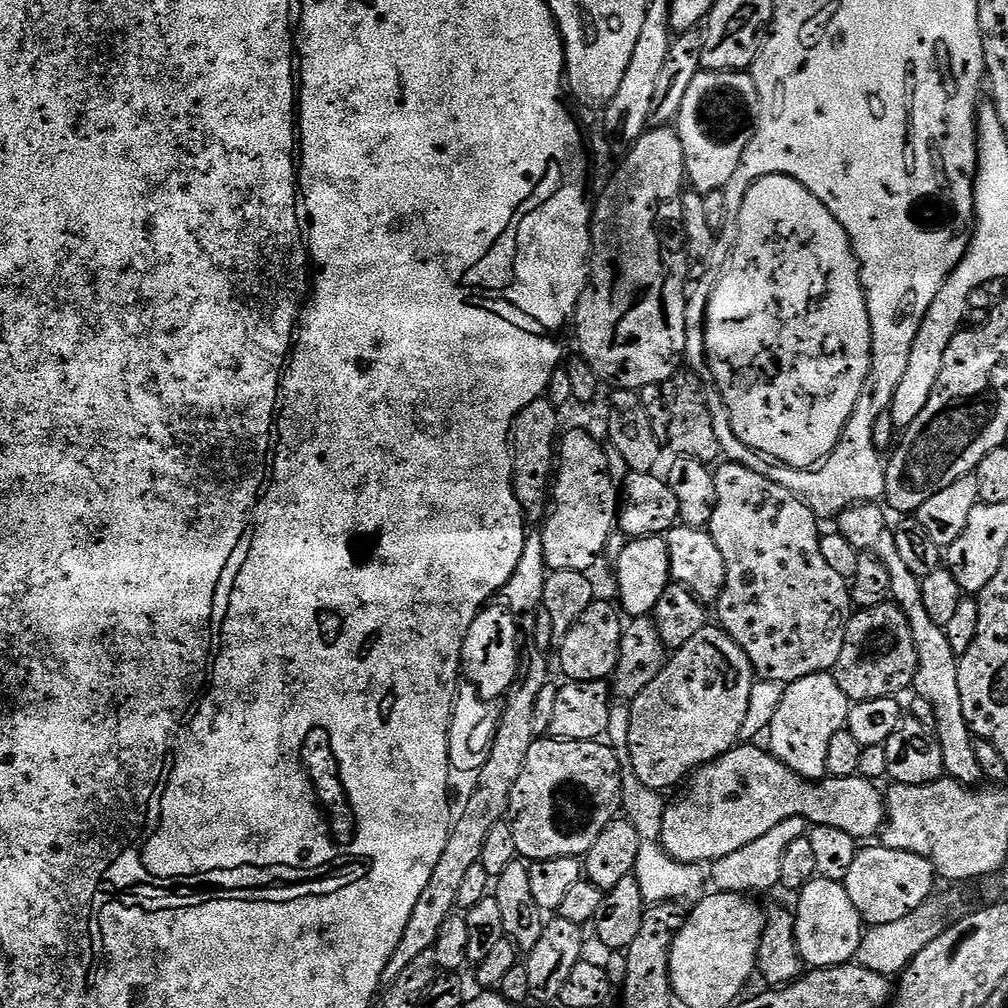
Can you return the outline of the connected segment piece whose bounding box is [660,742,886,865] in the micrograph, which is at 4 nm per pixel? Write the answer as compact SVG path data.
M744 742L731 748L727 754L711 760L703 768L696 769L683 785L684 793L673 804L664 809L661 819L661 846L675 860L684 864L703 865L704 860L715 862L735 857L743 848L755 845L764 836L771 836L779 824L801 816L809 820L812 826L835 826L837 830L846 830L858 842L864 842L867 836L875 837L883 829L886 819L886 800L871 780L855 776L833 776L822 780L804 780L798 773L791 772L771 751L763 747L755 748L752 742Z

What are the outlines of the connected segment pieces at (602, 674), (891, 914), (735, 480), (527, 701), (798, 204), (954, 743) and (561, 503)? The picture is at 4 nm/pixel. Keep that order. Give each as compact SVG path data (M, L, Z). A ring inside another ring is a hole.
M593 599L592 604L586 606L582 618L578 618L578 622L574 622L572 629L559 641L560 668L568 675L565 677L569 681L607 681L618 666L625 621L622 619L621 609L613 601L612 604L608 600Z
M861 847L857 851L850 874L846 874L842 882L846 894L850 894L850 902L854 902L854 910L858 910L861 921L868 926L906 918L906 914L918 910L922 902L929 900L938 885L936 868L925 856L910 854L906 850L875 847Z
M724 462L715 469L715 474L716 505L706 530L714 538L718 550L722 550L722 558L726 562L724 593L721 594L720 599L714 605L715 619L716 616L720 619L717 620L719 627L724 629L727 636L734 638L734 642L738 642L738 646L742 646L746 658L750 658L752 668L760 680L768 680L772 684L787 686L794 683L798 678L806 678L810 674L831 673L838 662L838 654L842 654L842 642L846 638L846 626L848 625L848 619L852 617L854 605L849 581L844 580L842 574L835 572L826 563L826 557L822 555L822 546L820 545L821 521L810 510L810 506L806 506L793 492L786 490L786 486L778 486L778 482L770 482L770 478L762 478L762 474L754 474L754 470L746 470L746 466Z
M536 654L540 656L523 657L522 671L517 676L516 680L508 688L506 699L502 704L500 713L500 725L496 731L496 737L492 743L492 753L486 762L486 766L482 766L482 770L478 774L480 780L476 784L476 789L472 792L472 797L468 800L468 805L464 808L464 813L455 817L452 831L448 834L446 842L446 850L442 850L442 858L438 858L438 866L434 866L434 874L430 874L430 882L426 882L426 890L422 890L422 898L418 898L418 903L414 906L414 913L410 916L410 922L407 923L406 930L403 931L403 936L399 940L398 946L391 955L390 962L387 963L386 970L383 971L382 982L389 984L395 978L398 978L406 965L415 958L418 958L420 953L431 951L436 943L438 931L442 928L442 923L445 922L448 916L453 915L456 908L456 899L458 898L458 889L462 886L462 881L466 879L466 873L470 871L470 866L479 864L480 855L482 854L482 845L486 842L486 834L490 834L490 830L494 830L494 826L500 820L505 819L508 815L508 803L510 802L510 794L514 782L518 782L518 774L522 774L522 766L526 762L526 754L530 754L530 746L533 740L537 739L537 734L534 732L534 708L535 702L538 699L538 694L541 693L542 686L550 680L548 674L547 655Z
M763 176L753 182L740 207L730 255L732 257L728 265L724 272L722 268L710 294L704 323L708 371L711 379L716 379L715 391L722 394L724 405L728 407L730 426L738 438L744 437L757 448L772 452L772 455L789 460L792 464L811 464L816 457L823 456L828 448L834 448L840 424L846 426L850 414L854 414L854 406L872 365L872 327L868 303L864 297L862 272L853 264L852 253L848 250L848 243L834 214L826 210L824 203L814 198L814 194L810 194L810 190L806 190L806 186L799 184L792 176Z
M876 502L855 504L847 508L838 517L838 530L861 553L880 560L890 570L890 586L892 600L906 614L906 622L910 622L910 634L914 634L914 650L918 650L918 666L916 667L916 683L914 692L928 703L932 716L936 719L934 731L942 746L942 762L944 776L956 780L959 784L976 786L985 779L982 762L978 762L978 754L974 754L974 737L966 722L966 714L962 714L962 693L958 690L958 658L950 647L950 638L946 638L943 628L939 628L930 618L926 606L922 606L921 577L906 570L906 562L898 554L898 546L893 529L888 528L888 520L884 517L885 509Z
M572 428L558 440L558 463L550 489L550 511L542 524L546 562L551 571L591 573L600 560L612 528L618 524L618 484L610 474L604 444L588 432Z

